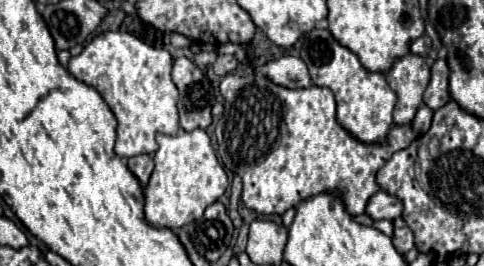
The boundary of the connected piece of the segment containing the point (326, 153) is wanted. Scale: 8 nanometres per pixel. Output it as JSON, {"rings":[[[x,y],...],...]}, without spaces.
{"rings":[[[252,72],[246,76],[228,74],[220,82],[220,92],[226,98],[226,104],[224,114],[216,124],[218,154],[226,168],[242,176],[242,202],[260,214],[282,214],[308,196],[314,196],[318,192],[334,194],[334,190],[340,194],[346,204],[346,210],[352,216],[366,214],[366,204],[370,196],[380,190],[376,182],[378,168],[382,168],[394,152],[408,148],[416,140],[408,124],[394,124],[386,134],[386,144],[366,144],[356,140],[338,124],[336,100],[330,88],[310,86],[302,90],[290,90],[276,86],[262,72]]]}

